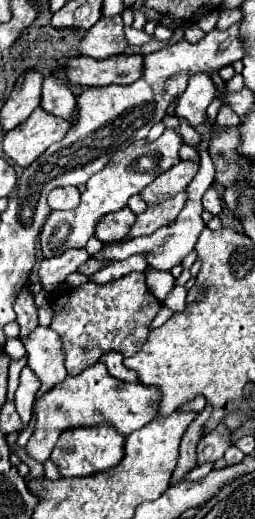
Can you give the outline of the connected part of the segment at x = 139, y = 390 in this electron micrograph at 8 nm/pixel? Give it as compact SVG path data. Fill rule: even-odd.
M97 362L95 366L85 368L79 376L67 376L63 384L47 392L35 404L37 414L37 428L29 438L25 450L27 454L37 460L45 462L57 444L59 436L67 428L77 426L113 426L121 436L129 436L131 432L143 428L145 424L153 422L159 414L159 388L145 386L145 384L129 384L109 376L105 364Z

